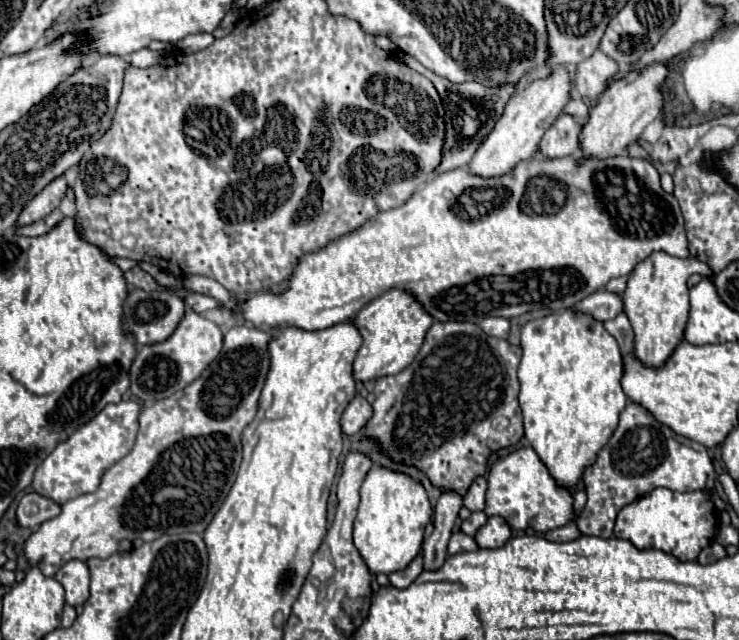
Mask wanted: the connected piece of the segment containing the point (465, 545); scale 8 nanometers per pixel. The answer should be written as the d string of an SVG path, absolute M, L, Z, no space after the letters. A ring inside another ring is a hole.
M458 531L458 533L452 533L450 537L450 543L448 543L448 553L450 555L456 555L456 553L464 553L464 551L476 551L478 545L474 541L474 537Z

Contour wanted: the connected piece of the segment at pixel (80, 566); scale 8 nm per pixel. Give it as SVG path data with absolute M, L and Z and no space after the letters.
M72 559L66 565L60 567L56 573L56 579L64 585L66 589L66 603L72 607L82 605L88 599L88 587L90 587L90 573L88 565L80 559Z

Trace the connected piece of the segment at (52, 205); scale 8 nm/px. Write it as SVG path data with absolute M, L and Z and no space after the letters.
M56 177L54 181L50 181L50 185L46 185L20 213L18 217L18 225L28 225L28 223L34 223L34 221L40 221L42 217L46 217L50 211L54 211L62 197L66 195L68 191L68 183L66 183L66 177Z

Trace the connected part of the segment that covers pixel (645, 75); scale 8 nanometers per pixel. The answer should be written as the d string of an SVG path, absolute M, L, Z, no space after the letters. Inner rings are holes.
M664 61L662 65L648 65L646 69L638 69L638 71L630 71L626 77L614 81L598 99L598 105L590 109L590 121L582 127L580 133L580 147L582 147L582 155L584 157L614 157L614 155L623 154L627 150L630 143L638 143L638 141L646 141L648 143L656 143L663 131L663 112L664 105L664 81L670 73L668 65L670 61Z

